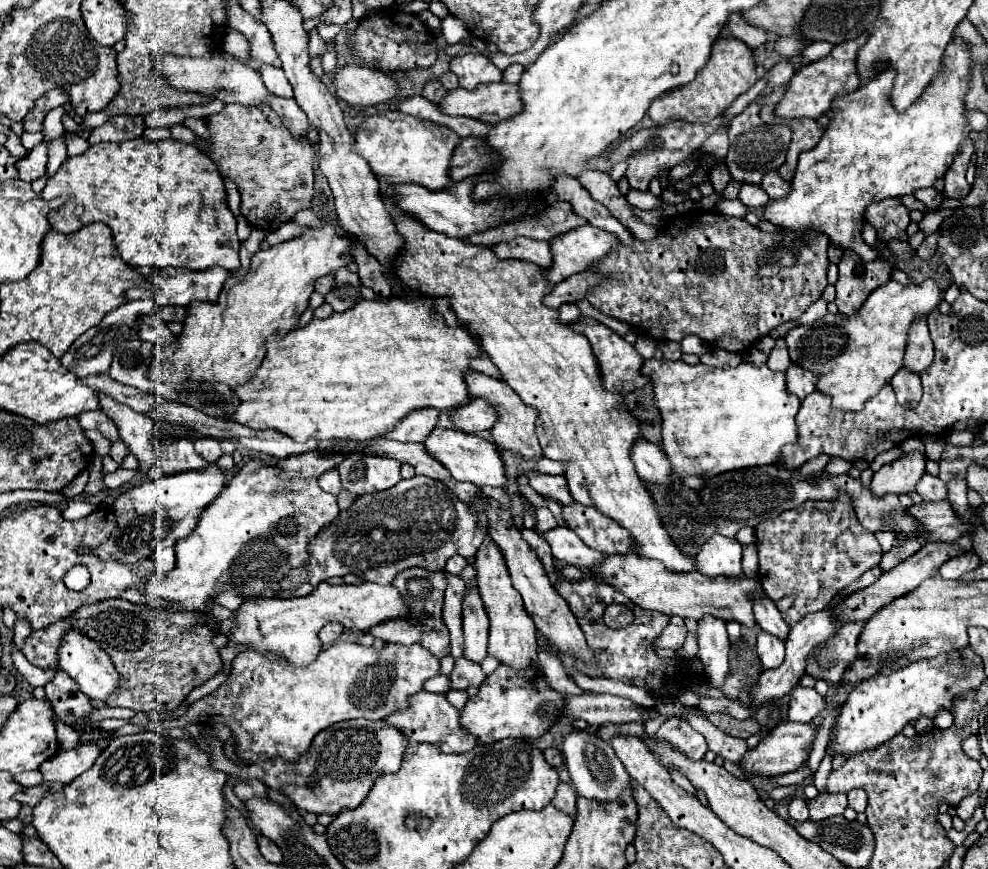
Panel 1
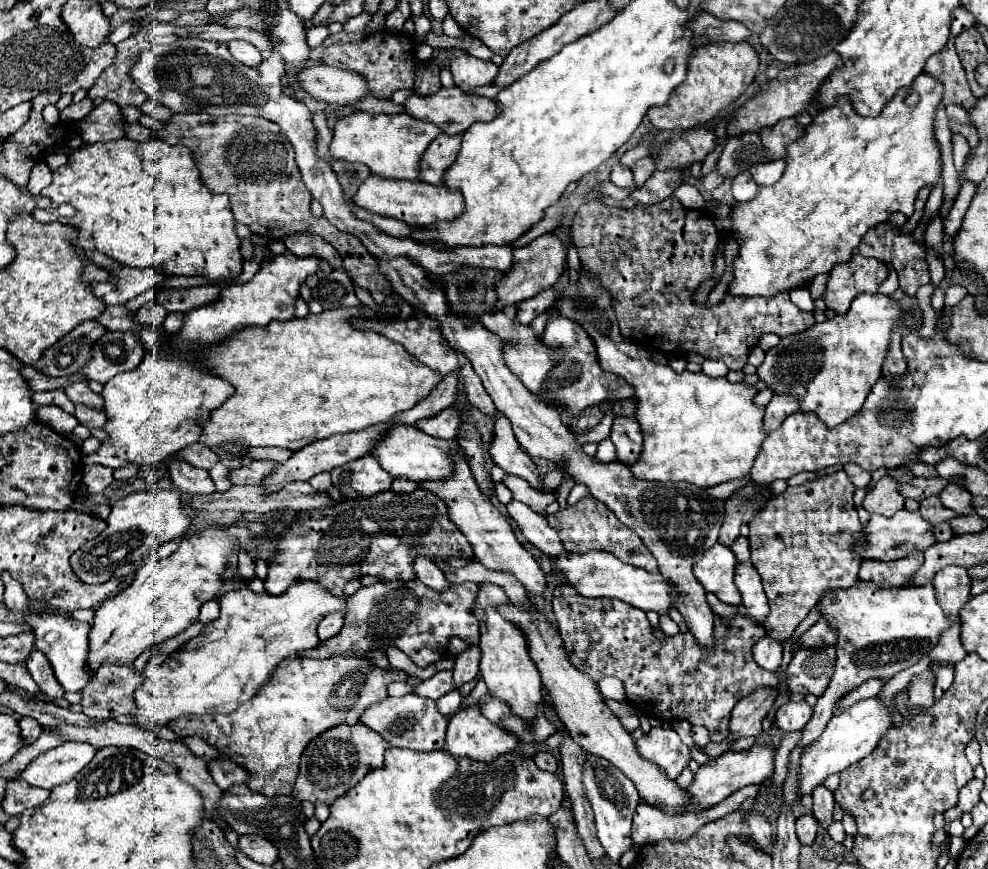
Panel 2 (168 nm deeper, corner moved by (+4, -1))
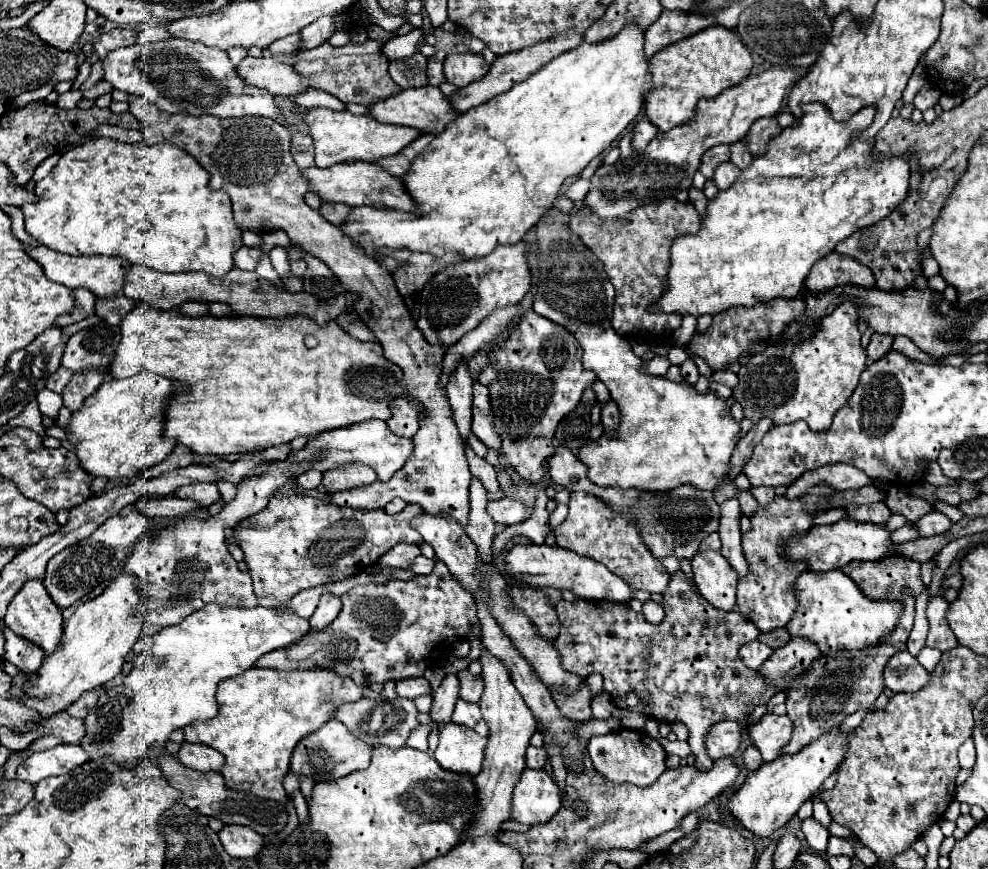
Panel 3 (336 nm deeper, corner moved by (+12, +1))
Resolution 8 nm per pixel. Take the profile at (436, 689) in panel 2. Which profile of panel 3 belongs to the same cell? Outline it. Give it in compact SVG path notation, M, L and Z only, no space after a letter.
M409 678L397 682L397 694L407 698L417 698L421 694L431 694L431 684L427 678Z

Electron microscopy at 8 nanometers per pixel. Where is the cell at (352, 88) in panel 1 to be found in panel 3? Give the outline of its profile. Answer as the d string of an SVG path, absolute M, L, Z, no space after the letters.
M247 56L237 68L239 76L243 76L247 84L267 88L267 92L275 92L281 96L299 96L301 92L311 88L307 76L301 76L299 72L295 72L293 66L275 62L273 58Z

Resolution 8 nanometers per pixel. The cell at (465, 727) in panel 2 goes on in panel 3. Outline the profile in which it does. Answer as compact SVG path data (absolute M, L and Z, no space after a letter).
M449 722L439 730L439 746L433 758L451 772L471 772L475 776L483 768L485 746L485 736Z

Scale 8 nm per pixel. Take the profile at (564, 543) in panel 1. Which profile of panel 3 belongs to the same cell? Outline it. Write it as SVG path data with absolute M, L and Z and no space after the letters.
M501 498L497 502L491 502L489 500L489 506L491 506L491 518L499 524L505 524L505 526L511 526L511 524L521 524L525 520L525 504L519 502L519 500L513 500L513 498Z

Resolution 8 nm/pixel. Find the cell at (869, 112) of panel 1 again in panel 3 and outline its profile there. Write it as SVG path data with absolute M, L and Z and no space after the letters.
M813 102L805 108L805 114L793 124L793 128L785 128L779 136L775 136L769 144L767 154L753 158L751 168L747 168L747 172L739 174L739 180L729 188L717 194L715 200L709 202L707 206L707 216L703 218L701 230L695 236L679 236L675 240L675 244L671 246L671 268L669 268L669 288L663 292L663 296L657 300L655 306L651 306L651 310L659 310L659 312L679 312L679 314L693 314L693 316L701 316L701 314L719 314L727 308L733 306L755 306L757 302L767 302L771 298L795 298L801 294L805 278L809 274L809 270L813 268L813 264L821 258L825 258L829 252L835 250L835 246L839 242L843 242L847 236L851 236L853 232L871 226L883 218L887 218L905 198L909 192L909 162L903 156L875 156L875 140L869 138L865 142L861 142L859 133L868 128L876 114L875 106L868 106L861 109L857 114L852 116L847 122L837 122L831 116L831 110L825 104Z

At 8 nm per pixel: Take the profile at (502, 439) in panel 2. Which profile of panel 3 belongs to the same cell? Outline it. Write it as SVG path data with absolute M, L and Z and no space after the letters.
M475 382L473 384L473 434L495 454L501 452L501 436L493 424L493 410L489 388Z

